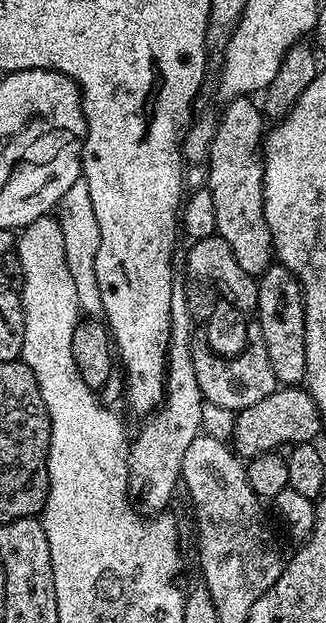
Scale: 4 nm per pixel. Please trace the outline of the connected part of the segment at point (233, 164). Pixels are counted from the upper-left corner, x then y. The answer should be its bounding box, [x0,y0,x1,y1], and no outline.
[206,96,274,278]

